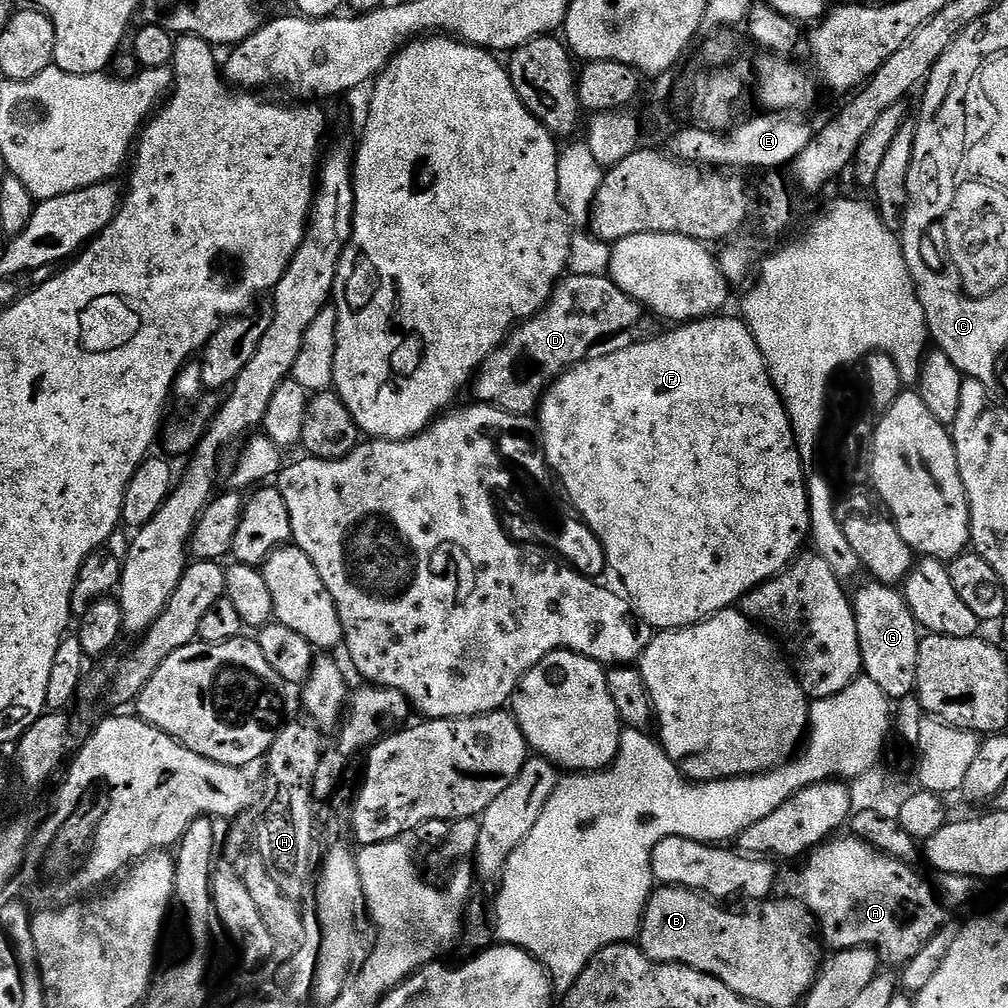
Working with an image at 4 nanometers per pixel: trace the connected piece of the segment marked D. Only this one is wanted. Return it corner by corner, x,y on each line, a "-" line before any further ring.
565,275
552,291
548,305
519,325
486,358
474,377
475,399
515,416
531,417
553,380
585,359
599,340
630,331
639,322
640,315
640,305
608,276

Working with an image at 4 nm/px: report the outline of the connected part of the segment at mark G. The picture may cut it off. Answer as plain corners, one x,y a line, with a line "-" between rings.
875,580
868,582
852,598
855,624
858,630
861,669
866,676
871,678
872,682
877,683
878,688
886,694
889,701
898,702
915,693
918,650
922,639
920,627
899,589

